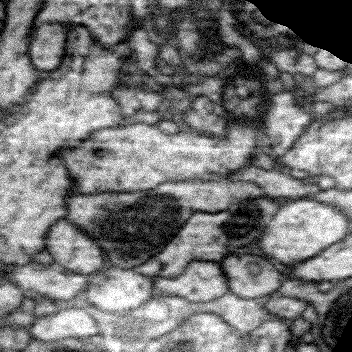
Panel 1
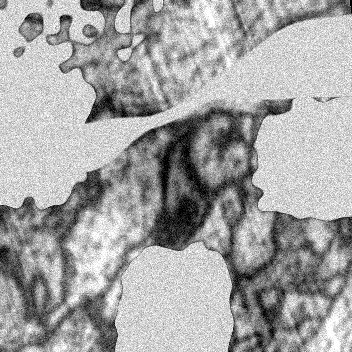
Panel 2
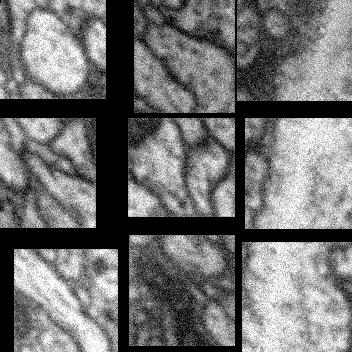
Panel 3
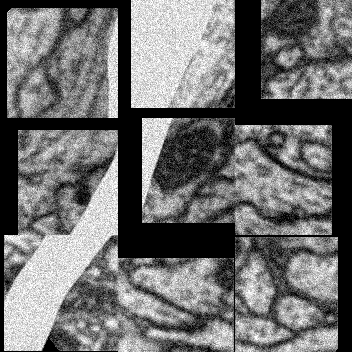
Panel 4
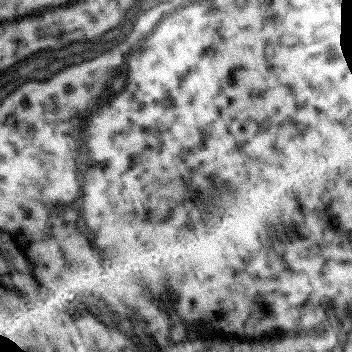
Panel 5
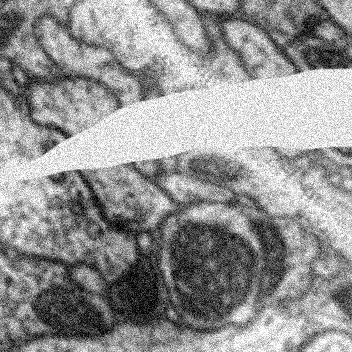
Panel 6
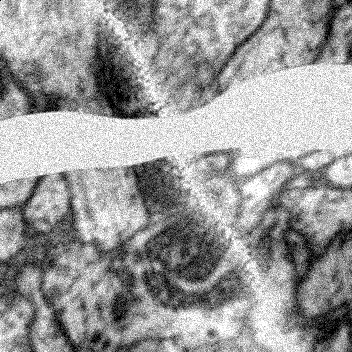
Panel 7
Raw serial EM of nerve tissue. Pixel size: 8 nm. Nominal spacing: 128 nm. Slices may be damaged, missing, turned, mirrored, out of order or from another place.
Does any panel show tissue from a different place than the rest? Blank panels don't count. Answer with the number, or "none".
5

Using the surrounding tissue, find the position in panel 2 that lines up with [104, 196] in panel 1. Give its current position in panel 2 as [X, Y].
[171, 136]

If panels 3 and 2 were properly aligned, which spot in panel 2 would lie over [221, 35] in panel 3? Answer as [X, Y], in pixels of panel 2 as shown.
[51, 217]

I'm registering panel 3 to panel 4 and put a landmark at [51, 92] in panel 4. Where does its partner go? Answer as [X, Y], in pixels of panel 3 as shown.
[338, 220]

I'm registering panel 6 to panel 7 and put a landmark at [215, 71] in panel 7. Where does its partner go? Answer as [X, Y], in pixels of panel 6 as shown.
[108, 212]

